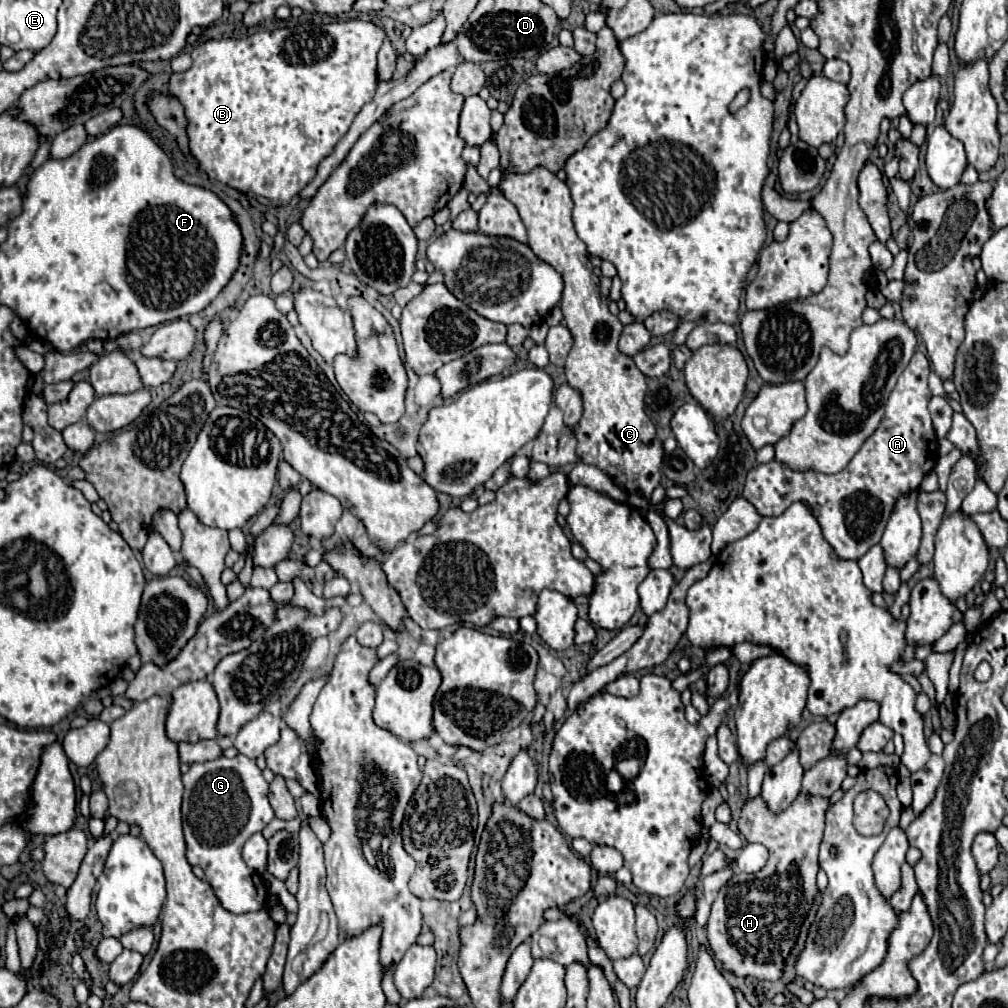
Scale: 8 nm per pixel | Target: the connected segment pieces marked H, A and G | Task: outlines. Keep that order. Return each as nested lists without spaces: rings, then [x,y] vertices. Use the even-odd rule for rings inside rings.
[[[803,792],[779,814],[769,810],[761,794],[747,798],[739,818],[739,832],[747,842],[767,846],[771,856],[763,870],[755,874],[733,874],[719,890],[707,922],[711,952],[735,976],[773,982],[783,976],[785,960],[799,938],[801,924],[813,906],[815,894],[819,892],[815,878],[819,872],[819,846],[827,810],[829,798],[815,798]]]
[[[917,350],[887,400],[879,428],[867,438],[845,470],[839,474],[819,474],[817,470],[791,470],[779,460],[755,464],[747,474],[743,498],[747,498],[761,516],[779,516],[793,502],[809,504],[809,510],[821,524],[823,536],[835,548],[835,554],[839,558],[859,560],[881,540],[897,496],[917,488],[923,476],[935,468],[937,436],[927,408],[933,396],[927,386],[929,370],[927,356]]]
[[[237,754],[235,758],[215,758],[209,762],[201,764],[191,764],[189,772],[183,774],[183,784],[185,784],[185,794],[183,794],[183,832],[185,832],[185,842],[187,842],[187,860],[193,866],[201,866],[205,872],[205,880],[211,884],[215,896],[219,902],[233,914],[243,914],[243,912],[253,912],[261,910],[267,900],[267,888],[263,886],[263,880],[259,874],[249,870],[249,866],[241,858],[241,848],[245,840],[261,832],[273,818],[273,808],[269,804],[267,792],[269,784],[265,782],[261,770],[257,768],[253,758],[247,758],[243,754]]]

